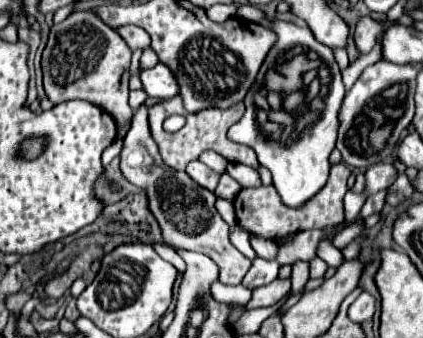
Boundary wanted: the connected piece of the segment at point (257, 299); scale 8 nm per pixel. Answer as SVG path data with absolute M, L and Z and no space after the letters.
M273 280L271 284L259 286L253 290L251 300L247 302L245 310L253 310L253 308L263 308L263 306L275 306L279 304L291 290L291 280Z

